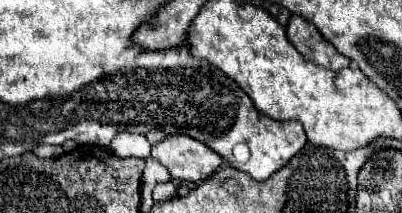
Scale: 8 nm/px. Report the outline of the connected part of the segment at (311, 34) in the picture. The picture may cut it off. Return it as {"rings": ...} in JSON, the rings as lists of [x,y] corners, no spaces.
{"rings":[[[292,16],[286,32],[290,42],[298,52],[302,52],[306,60],[316,62],[328,70],[342,70],[350,66],[350,58],[338,54],[338,50],[326,38],[322,38],[316,26],[302,16]]]}

